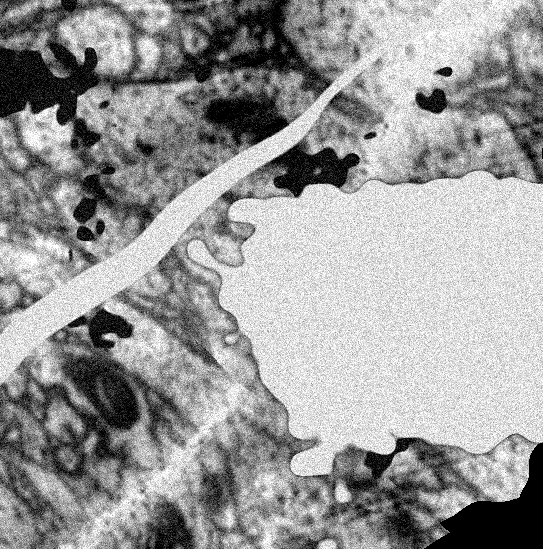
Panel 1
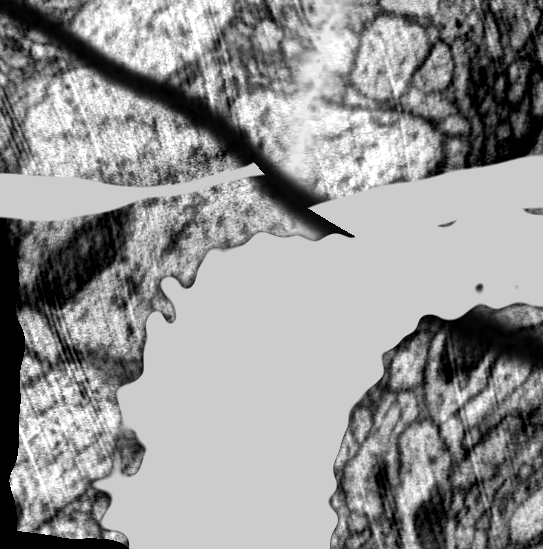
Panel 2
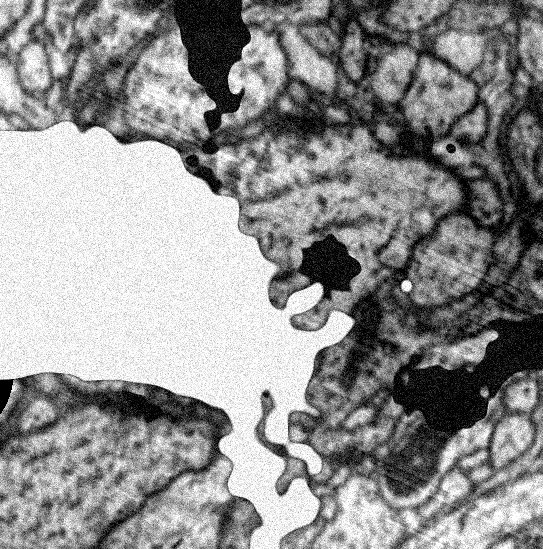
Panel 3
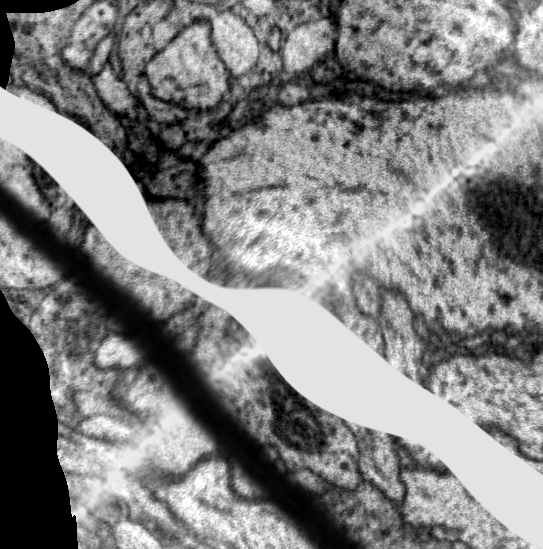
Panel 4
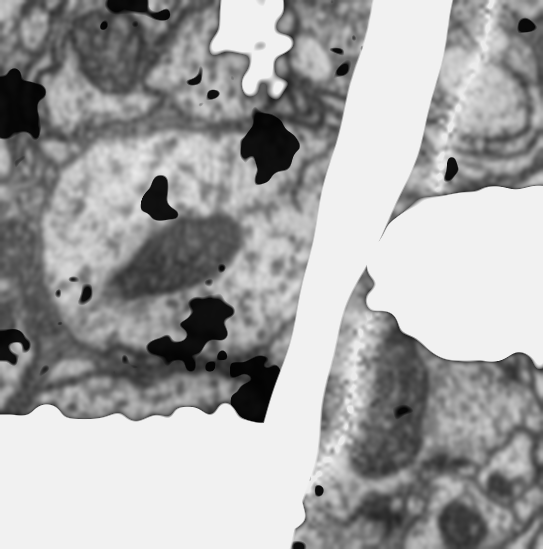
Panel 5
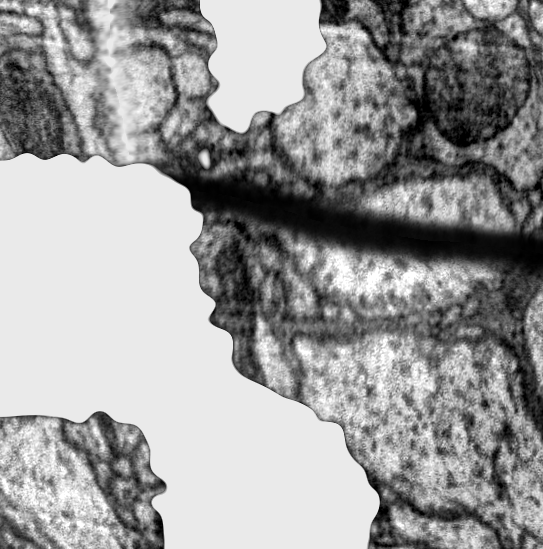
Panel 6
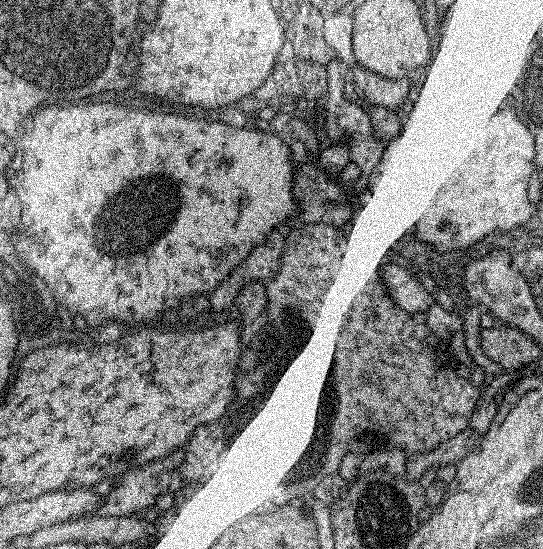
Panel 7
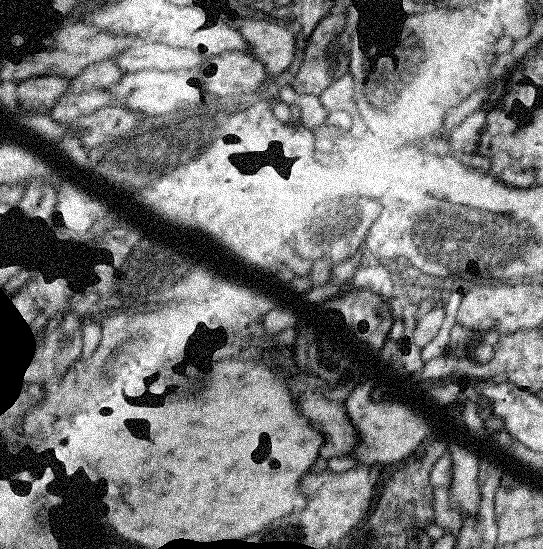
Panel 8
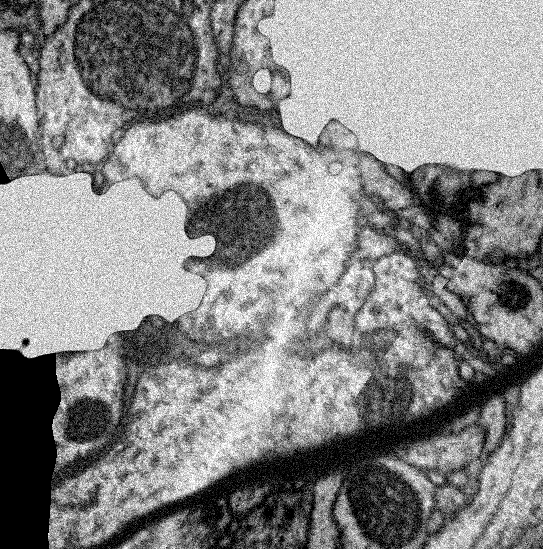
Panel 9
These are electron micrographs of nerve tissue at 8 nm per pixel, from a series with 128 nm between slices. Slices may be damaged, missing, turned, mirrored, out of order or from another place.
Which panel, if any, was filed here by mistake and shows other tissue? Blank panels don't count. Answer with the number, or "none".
8

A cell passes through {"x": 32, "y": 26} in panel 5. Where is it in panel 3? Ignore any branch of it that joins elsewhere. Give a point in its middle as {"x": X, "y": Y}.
{"x": 31, "y": 62}

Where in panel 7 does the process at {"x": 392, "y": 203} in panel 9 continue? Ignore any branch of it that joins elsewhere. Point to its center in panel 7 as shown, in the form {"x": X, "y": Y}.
{"x": 337, "y": 158}

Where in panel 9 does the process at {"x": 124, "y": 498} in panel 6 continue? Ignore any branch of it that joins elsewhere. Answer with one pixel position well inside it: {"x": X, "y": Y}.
{"x": 448, "y": 498}

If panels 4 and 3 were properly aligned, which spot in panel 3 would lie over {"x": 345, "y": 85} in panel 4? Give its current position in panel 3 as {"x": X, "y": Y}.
{"x": 289, "y": 118}

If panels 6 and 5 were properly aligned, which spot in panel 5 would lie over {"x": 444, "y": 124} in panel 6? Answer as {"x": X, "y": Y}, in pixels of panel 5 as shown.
{"x": 144, "y": 80}

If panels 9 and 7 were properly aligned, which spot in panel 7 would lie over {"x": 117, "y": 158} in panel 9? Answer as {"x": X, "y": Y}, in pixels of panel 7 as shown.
{"x": 37, "y": 137}

